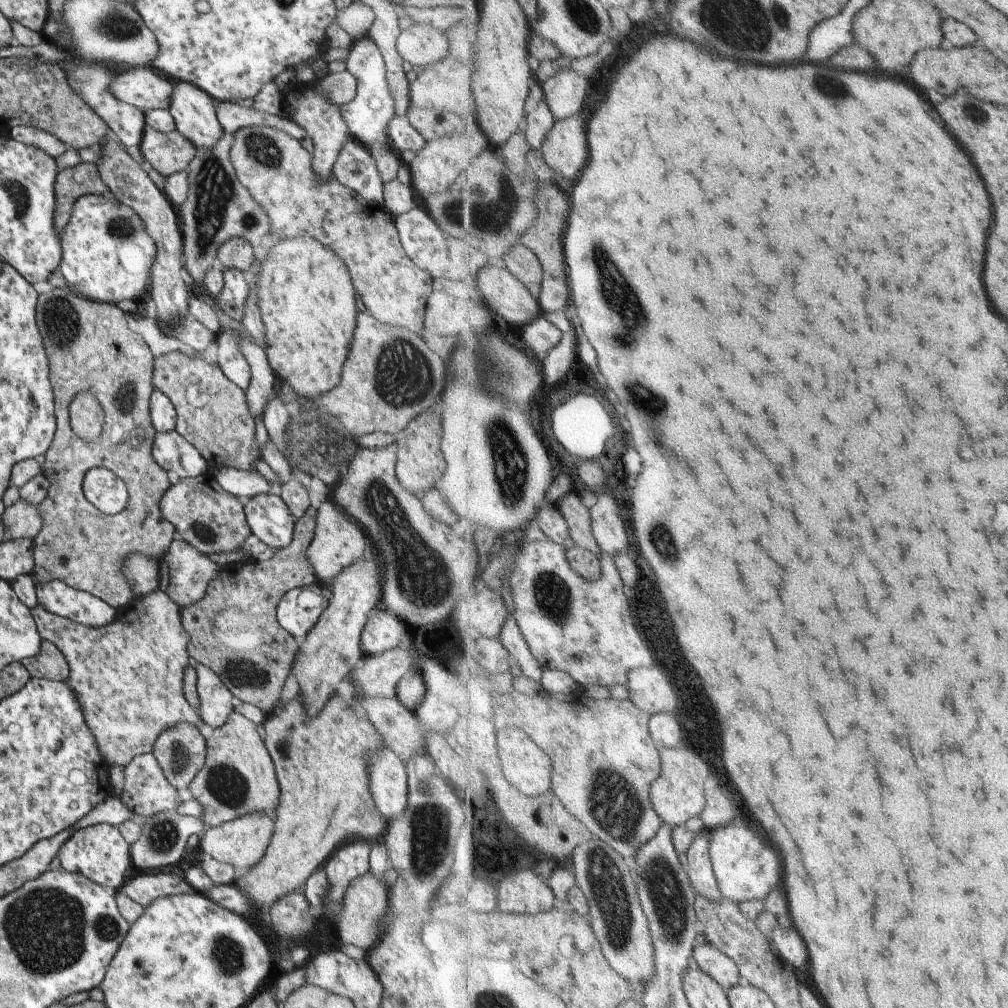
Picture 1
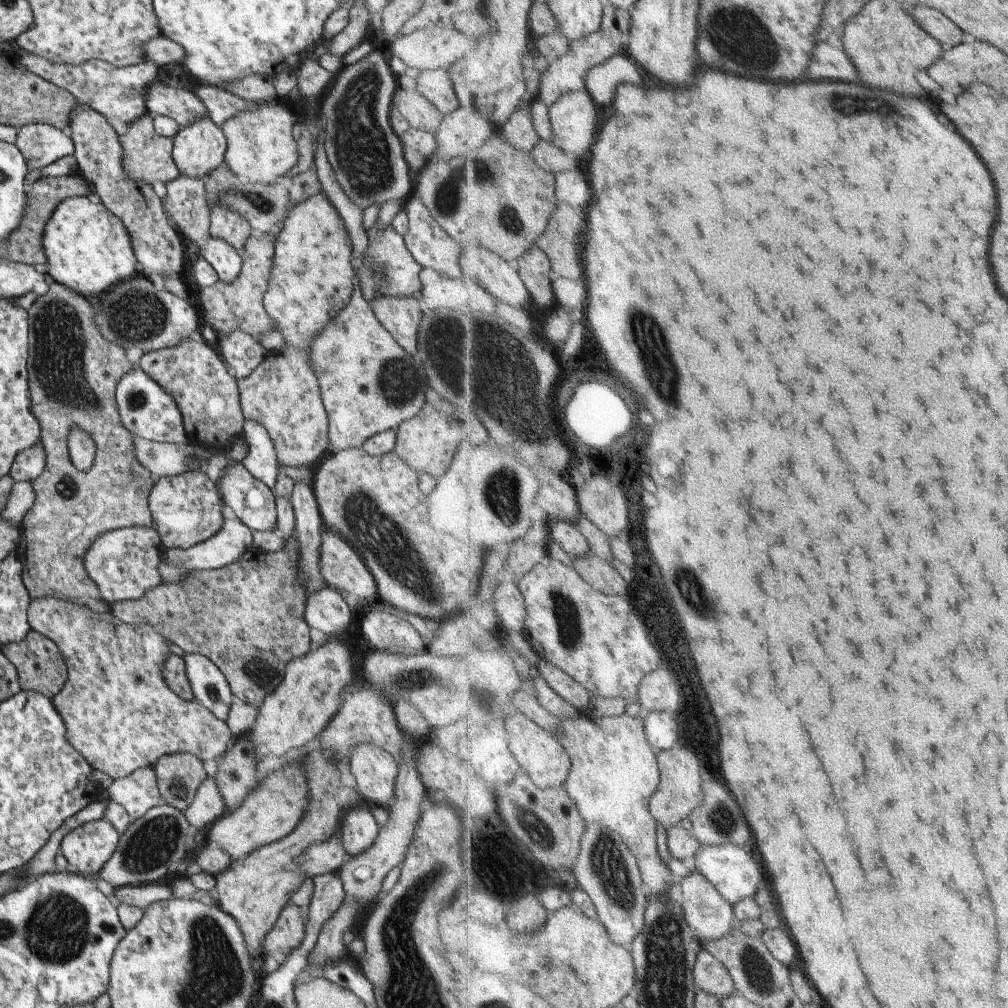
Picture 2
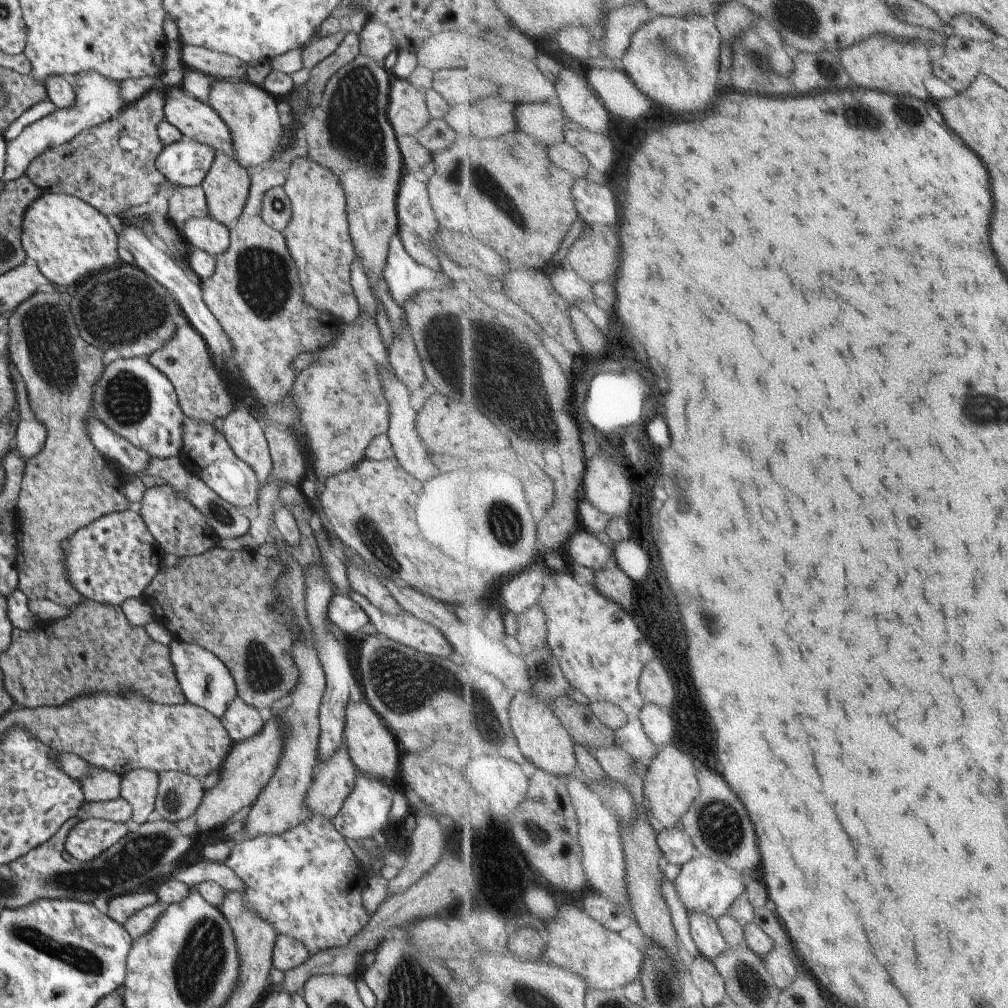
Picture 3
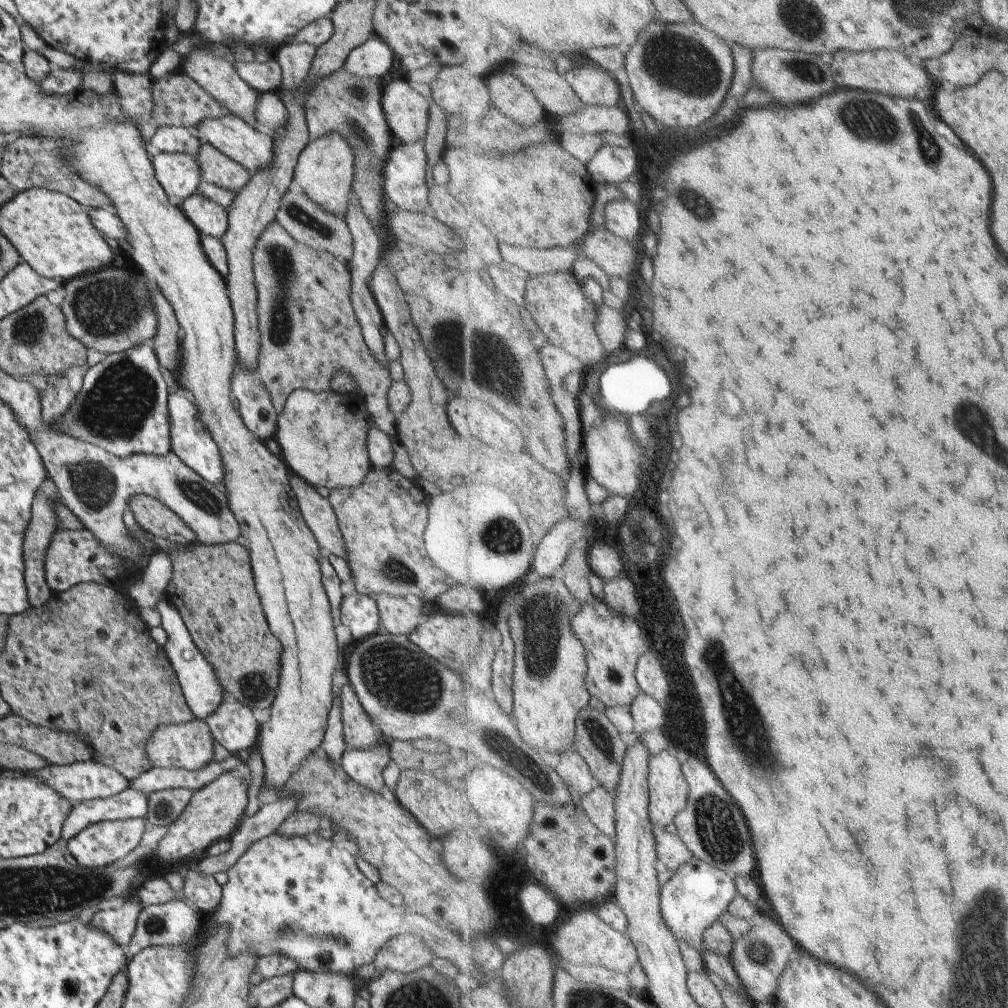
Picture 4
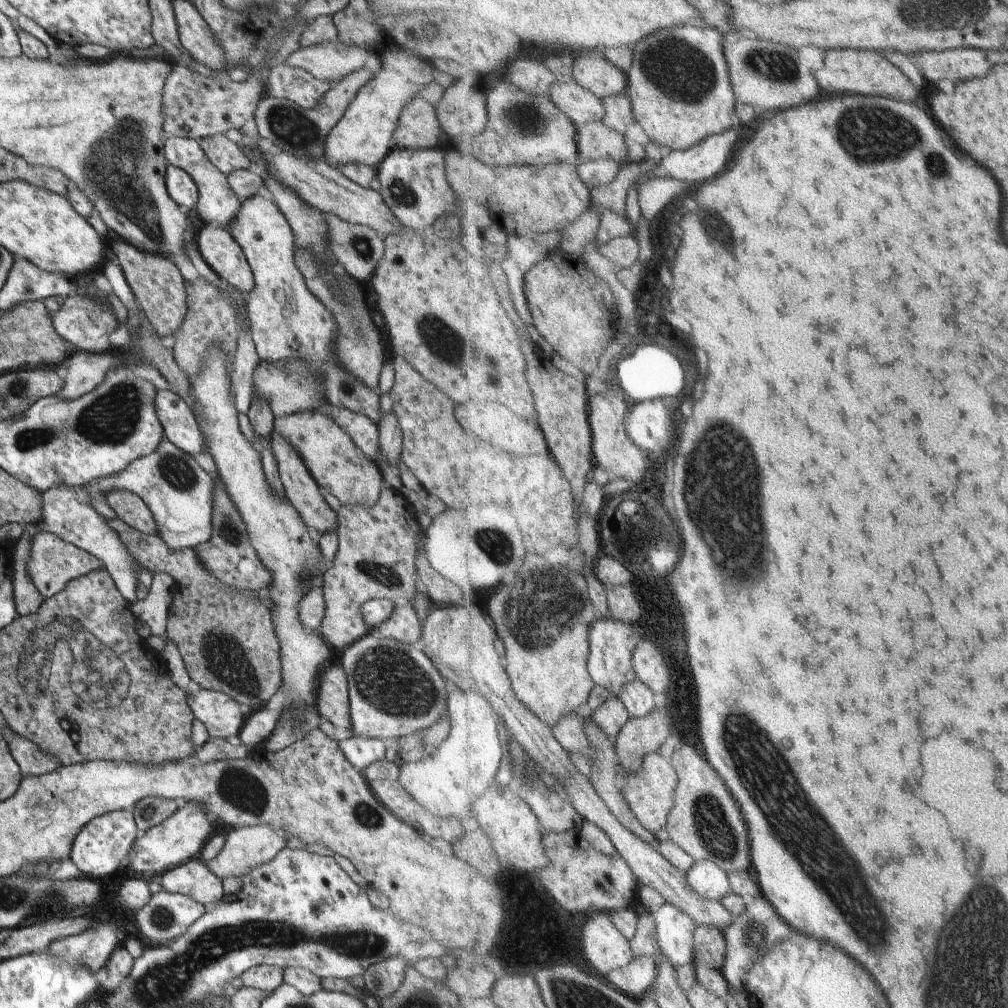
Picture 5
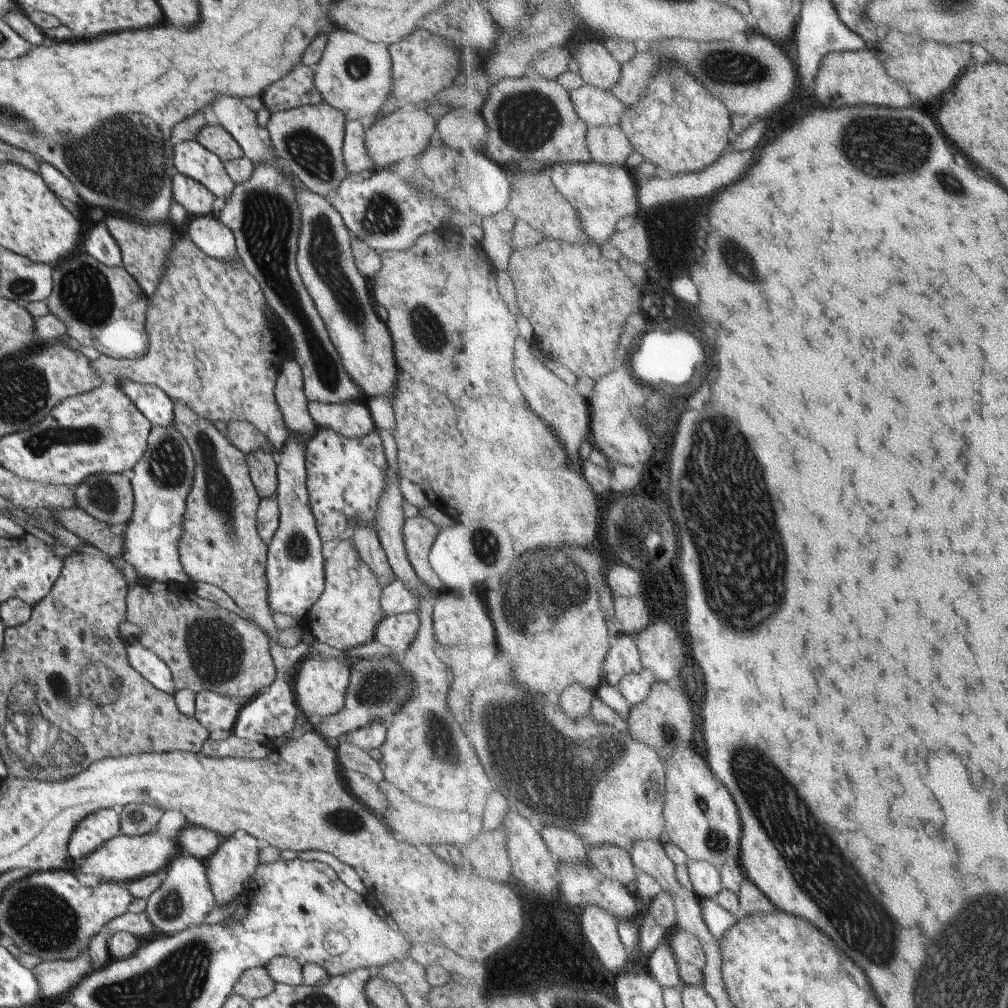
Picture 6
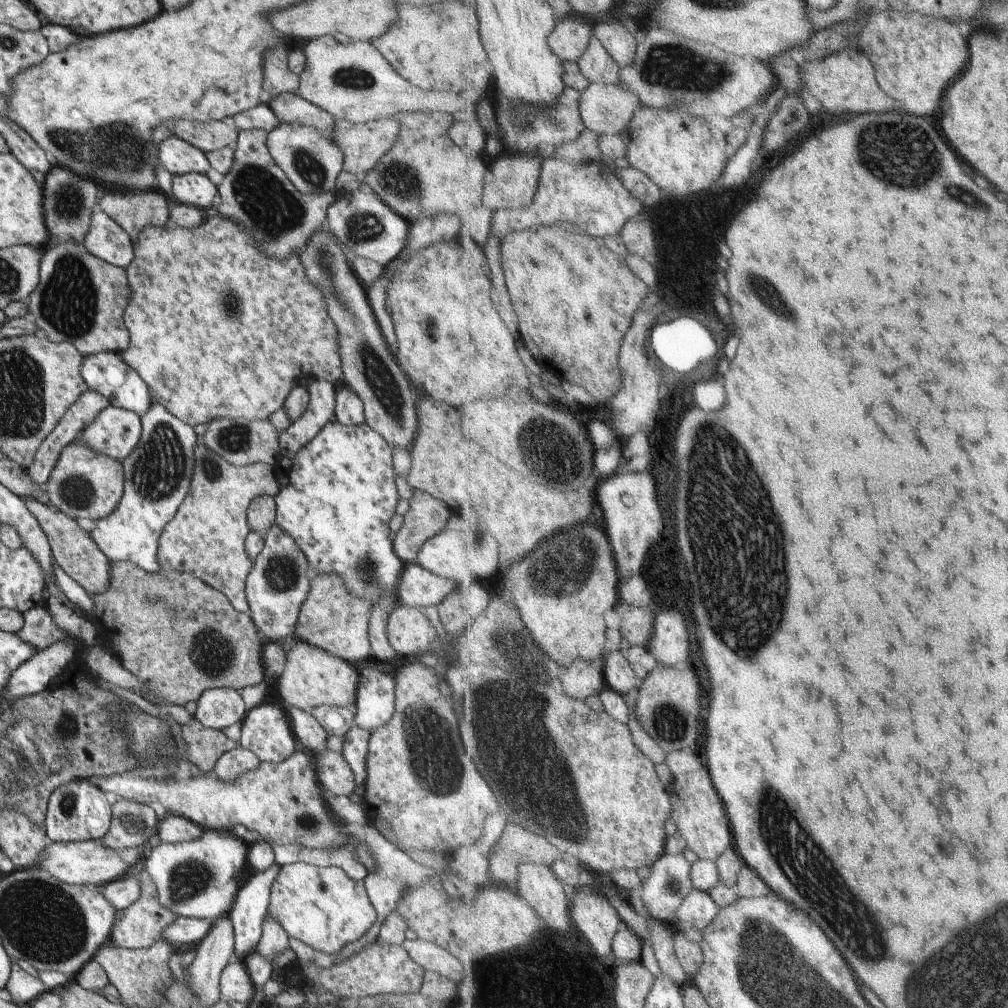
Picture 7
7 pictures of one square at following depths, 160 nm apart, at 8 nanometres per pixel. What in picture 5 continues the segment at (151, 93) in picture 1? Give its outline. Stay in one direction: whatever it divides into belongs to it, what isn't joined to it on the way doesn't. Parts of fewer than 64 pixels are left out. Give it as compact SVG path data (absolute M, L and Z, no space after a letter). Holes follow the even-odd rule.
M258 137L256 141L257 153L262 156L268 171L290 186L310 207L315 207L321 213L335 215L351 224L368 226L381 238L403 230L379 193L370 187L359 186L323 160L296 159L295 155L282 153L264 138Z

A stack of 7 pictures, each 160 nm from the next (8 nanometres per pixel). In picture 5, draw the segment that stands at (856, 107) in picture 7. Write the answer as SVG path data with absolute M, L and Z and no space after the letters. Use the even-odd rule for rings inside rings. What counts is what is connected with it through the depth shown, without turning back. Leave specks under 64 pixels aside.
M831 49L815 76L827 94L881 94L903 101L920 101L923 94L923 88L915 86L915 78L911 78L903 66L895 66L887 54L879 54L879 50Z

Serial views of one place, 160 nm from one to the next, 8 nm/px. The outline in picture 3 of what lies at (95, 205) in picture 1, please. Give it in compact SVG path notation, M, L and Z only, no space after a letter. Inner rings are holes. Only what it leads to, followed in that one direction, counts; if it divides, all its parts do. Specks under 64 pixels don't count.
M45 193L34 198L23 211L20 222L20 241L25 258L33 263L47 280L60 289L69 289L83 277L119 263L115 224L79 197L63 193Z

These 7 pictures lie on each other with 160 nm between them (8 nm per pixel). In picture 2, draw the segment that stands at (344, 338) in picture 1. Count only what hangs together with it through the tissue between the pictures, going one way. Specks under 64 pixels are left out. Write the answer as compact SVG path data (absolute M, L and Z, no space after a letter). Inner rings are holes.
M321 191L319 193L312 194L302 201L299 201L289 212L284 220L284 223L280 226L279 232L276 234L274 243L274 257L272 258L272 267L270 270L270 275L268 278L268 285L266 291L264 292L262 303L266 313L272 318L274 322L274 330L277 331L282 336L282 343L286 346L283 349L278 349L277 351L269 350L266 357L257 365L257 368L245 380L240 382L241 392L240 396L240 409L242 415L245 419L256 422L266 430L267 436L271 441L274 448L274 453L276 456L276 468L277 474L281 472L281 467L285 468L307 468L307 466L318 467L321 462L324 462L327 456L328 440L326 437L327 419L324 408L322 407L322 402L320 399L320 394L318 391L317 381L314 375L314 371L310 367L310 357L308 356L308 348L310 347L310 342L316 337L317 333L323 327L328 325L328 322L348 303L350 299L350 292L352 291L352 278L354 277L354 270L351 264L351 244L347 231L345 230L345 225L341 220L341 217L335 211L335 207L331 205L329 199Z

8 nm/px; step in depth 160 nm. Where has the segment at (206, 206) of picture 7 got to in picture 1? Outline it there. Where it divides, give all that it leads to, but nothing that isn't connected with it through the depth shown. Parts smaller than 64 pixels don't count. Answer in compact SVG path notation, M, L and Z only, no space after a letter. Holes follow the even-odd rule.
M185 81L172 82L174 90L172 91L168 111L174 120L174 130L183 136L186 141L189 141L197 150L210 149L222 137L222 128L214 113L213 99L206 92Z

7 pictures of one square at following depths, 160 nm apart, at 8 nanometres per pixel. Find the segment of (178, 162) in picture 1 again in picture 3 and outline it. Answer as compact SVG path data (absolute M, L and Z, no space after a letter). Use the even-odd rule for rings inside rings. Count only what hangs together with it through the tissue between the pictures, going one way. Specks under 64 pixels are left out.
M155 81L140 97L123 106L109 120L82 130L65 144L46 148L31 160L23 175L45 193L79 197L109 220L117 219L123 209L137 208L147 200L159 196L167 185L167 180L157 172L154 165L156 156L164 147L156 135L157 123L164 118L164 92L165 87L161 81Z

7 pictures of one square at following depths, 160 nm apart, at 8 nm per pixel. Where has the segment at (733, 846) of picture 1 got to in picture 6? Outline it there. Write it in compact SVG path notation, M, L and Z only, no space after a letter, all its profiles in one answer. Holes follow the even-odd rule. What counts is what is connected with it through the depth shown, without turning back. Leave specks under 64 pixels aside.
M690 861L687 869L697 897L715 898L724 889L721 870L714 864L707 861ZM665 938L656 948L656 951L648 960L648 968L654 976L654 980L663 988L684 988L685 984L683 984L681 976L679 976L678 961L675 959L675 954L673 954L671 946L669 946L669 941L668 938Z

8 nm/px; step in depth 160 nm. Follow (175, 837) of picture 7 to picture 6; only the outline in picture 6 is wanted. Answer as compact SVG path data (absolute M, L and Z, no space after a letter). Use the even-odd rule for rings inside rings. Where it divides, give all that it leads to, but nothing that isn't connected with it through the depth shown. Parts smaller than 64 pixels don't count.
M185 824L176 834L176 843L181 852L206 860L218 847L219 837L203 827Z

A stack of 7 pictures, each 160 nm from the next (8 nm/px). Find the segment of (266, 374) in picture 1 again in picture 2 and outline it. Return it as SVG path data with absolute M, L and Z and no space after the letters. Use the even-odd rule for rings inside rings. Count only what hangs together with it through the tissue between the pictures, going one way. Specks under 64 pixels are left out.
M245 418L241 428L248 445L247 453L241 460L243 467L253 478L263 482L270 489L273 488L277 475L276 456L266 430L263 430L260 424Z

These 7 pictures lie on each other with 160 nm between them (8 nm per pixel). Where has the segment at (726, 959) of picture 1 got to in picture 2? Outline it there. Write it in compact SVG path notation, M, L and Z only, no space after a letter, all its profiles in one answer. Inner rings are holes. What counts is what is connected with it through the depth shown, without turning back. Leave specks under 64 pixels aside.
M702 948L696 956L693 974L697 988L715 995L720 1000L737 992L727 967L706 948Z

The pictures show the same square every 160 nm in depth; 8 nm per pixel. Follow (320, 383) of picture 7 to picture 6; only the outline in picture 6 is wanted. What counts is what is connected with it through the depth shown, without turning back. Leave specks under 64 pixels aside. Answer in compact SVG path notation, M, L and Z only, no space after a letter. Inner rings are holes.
M291 433L286 436L286 441L280 450L280 453L277 453L274 457L274 463L276 464L276 491L274 492L276 496L276 503L278 506L278 523L273 531L273 536L271 537L270 543L266 546L266 559L264 562L264 571L263 578L266 582L266 603L268 609L271 614L279 613L279 614L287 614L287 616L291 616L293 620L297 622L301 622L301 620L306 615L306 610L311 608L311 605L319 598L321 591L324 587L324 576L323 576L323 560L321 559L321 541L319 540L317 531L314 527L314 518L312 517L311 511L309 511L308 507L308 495L304 485L304 448L306 442L300 441L300 438L295 438Z

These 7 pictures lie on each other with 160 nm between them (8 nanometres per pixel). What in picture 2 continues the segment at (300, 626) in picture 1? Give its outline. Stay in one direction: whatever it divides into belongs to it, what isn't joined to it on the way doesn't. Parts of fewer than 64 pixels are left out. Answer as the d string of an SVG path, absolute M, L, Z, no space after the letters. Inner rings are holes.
M323 587L305 595L303 618L309 628L325 636L337 637L339 632L347 630L351 611L335 588Z

